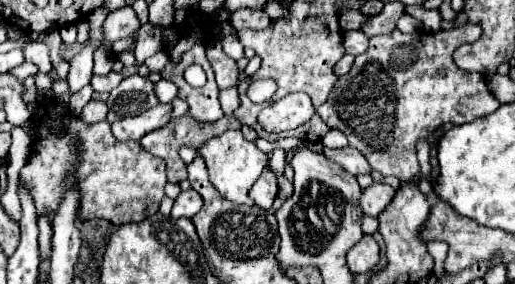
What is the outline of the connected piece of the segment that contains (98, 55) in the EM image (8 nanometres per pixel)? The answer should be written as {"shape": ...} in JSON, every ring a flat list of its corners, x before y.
{"shape":[[96,51,94,53,94,69,92,75,108,75,112,71,114,59,108,51]]}

